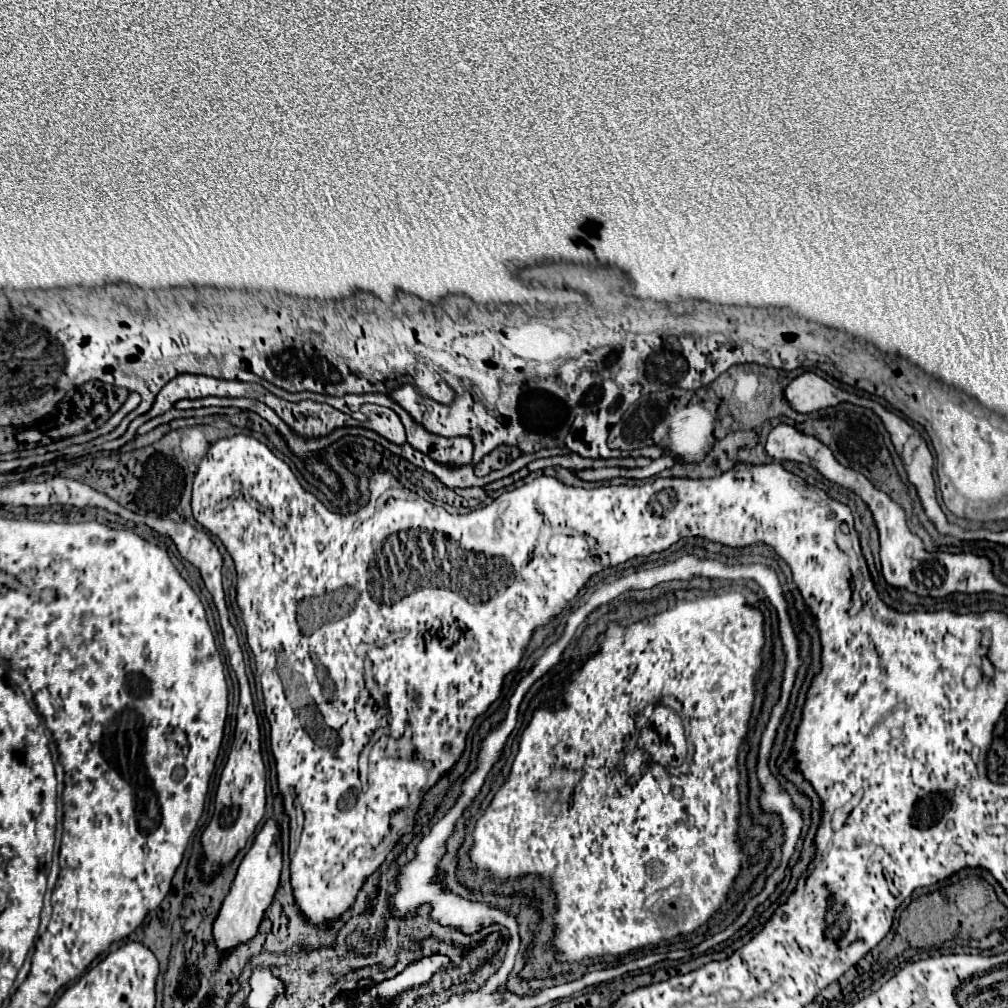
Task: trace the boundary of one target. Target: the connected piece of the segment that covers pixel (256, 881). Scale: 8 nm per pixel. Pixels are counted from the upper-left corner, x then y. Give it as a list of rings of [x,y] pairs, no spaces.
[[[268,819],[260,833],[254,837],[252,847],[244,855],[236,879],[230,887],[230,893],[226,895],[220,915],[214,923],[214,939],[218,949],[228,951],[234,949],[238,943],[246,943],[258,933],[258,925],[264,917],[264,911],[272,903],[272,897],[278,887],[282,869],[282,845],[280,845],[280,825],[276,819]]]

